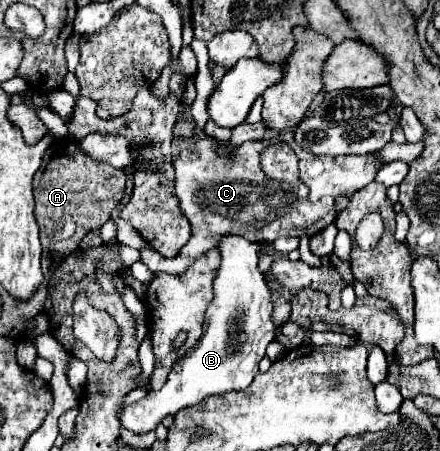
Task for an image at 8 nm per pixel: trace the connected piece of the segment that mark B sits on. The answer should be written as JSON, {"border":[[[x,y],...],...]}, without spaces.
{"border":[[[227,236],[221,240],[219,250],[221,268],[215,278],[215,298],[211,308],[207,308],[201,340],[175,362],[173,378],[167,380],[161,390],[151,390],[147,398],[123,408],[119,418],[123,428],[137,434],[155,430],[165,416],[175,416],[179,410],[191,408],[209,396],[245,390],[259,372],[257,366],[265,356],[267,346],[275,340],[271,292],[257,268],[261,246],[243,236]]]}

